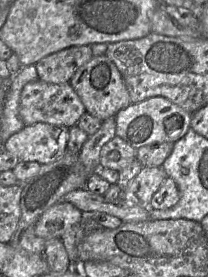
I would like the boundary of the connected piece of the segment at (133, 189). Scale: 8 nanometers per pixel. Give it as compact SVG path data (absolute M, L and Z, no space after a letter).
M142 167L123 191L124 201L130 205L149 208L153 194L159 189L166 177L162 167Z

